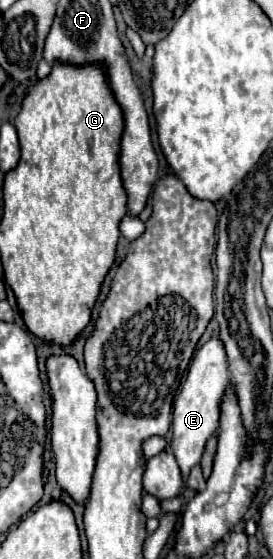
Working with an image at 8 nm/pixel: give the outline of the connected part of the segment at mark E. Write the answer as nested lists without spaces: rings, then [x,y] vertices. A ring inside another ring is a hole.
[[[219,329],[213,331],[211,339],[197,349],[191,367],[187,371],[185,383],[179,389],[173,403],[173,439],[171,449],[175,459],[183,471],[183,477],[189,475],[189,469],[201,461],[207,439],[219,431],[221,417],[221,401],[229,389],[229,369],[227,369],[227,353],[223,349],[223,341],[219,339]]]

